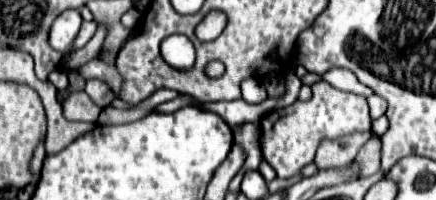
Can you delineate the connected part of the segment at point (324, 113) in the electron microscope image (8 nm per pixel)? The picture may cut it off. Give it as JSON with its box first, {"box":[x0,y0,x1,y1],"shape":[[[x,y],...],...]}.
{"box":[263,82,371,178],"shape":[[[327,82],[313,84],[313,94],[309,102],[296,101],[295,104],[273,110],[263,118],[263,156],[275,168],[279,178],[291,178],[299,174],[299,170],[313,162],[315,150],[321,138],[339,138],[349,132],[365,132],[371,130],[369,106],[363,96],[335,90]]]}

